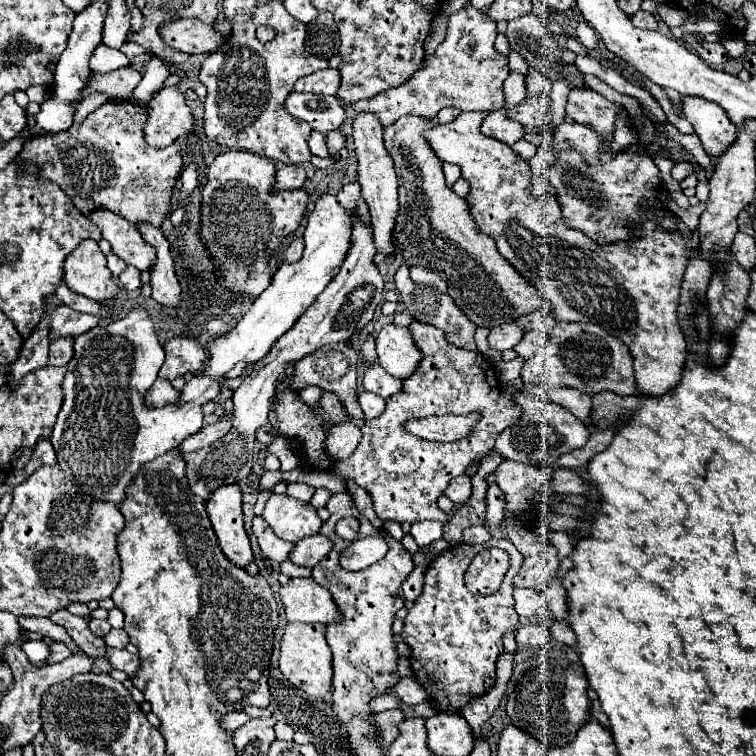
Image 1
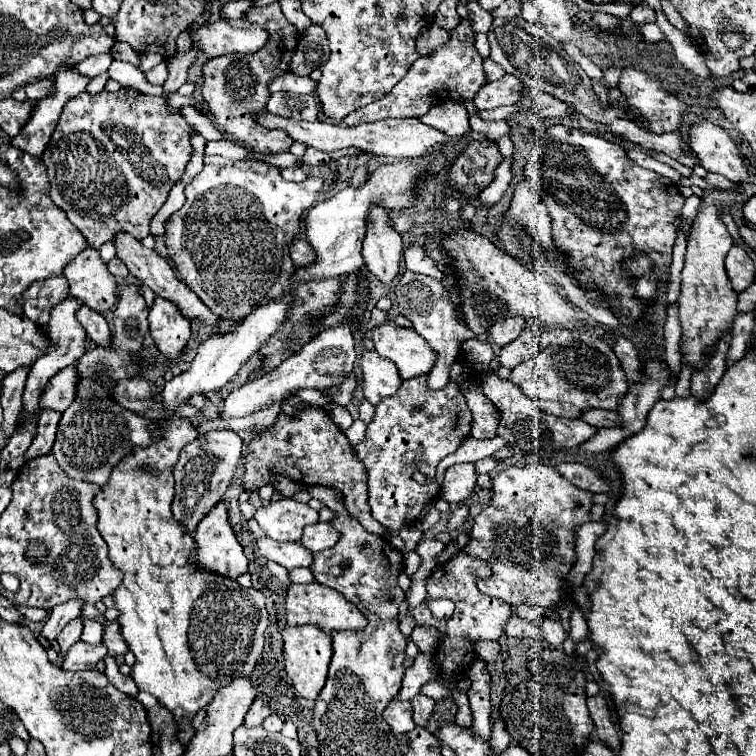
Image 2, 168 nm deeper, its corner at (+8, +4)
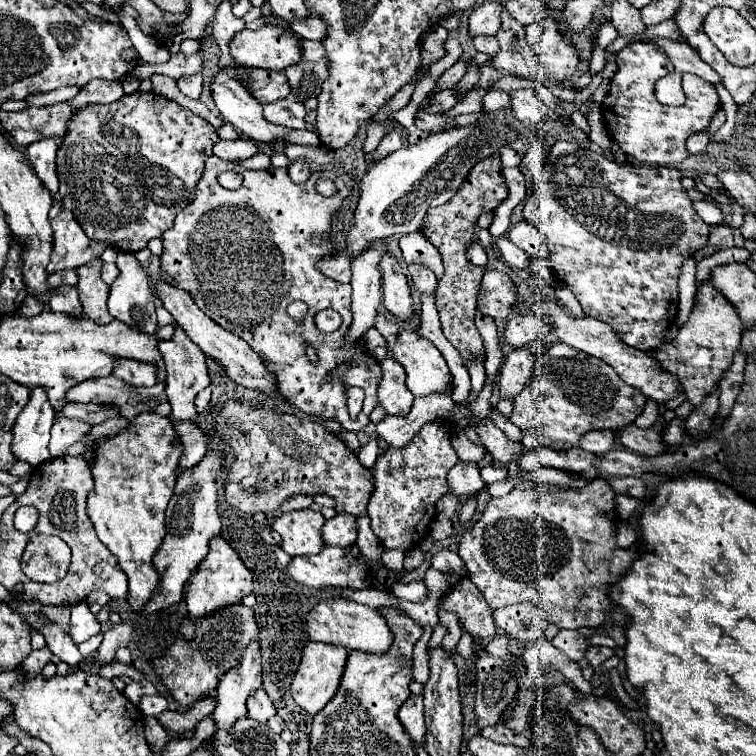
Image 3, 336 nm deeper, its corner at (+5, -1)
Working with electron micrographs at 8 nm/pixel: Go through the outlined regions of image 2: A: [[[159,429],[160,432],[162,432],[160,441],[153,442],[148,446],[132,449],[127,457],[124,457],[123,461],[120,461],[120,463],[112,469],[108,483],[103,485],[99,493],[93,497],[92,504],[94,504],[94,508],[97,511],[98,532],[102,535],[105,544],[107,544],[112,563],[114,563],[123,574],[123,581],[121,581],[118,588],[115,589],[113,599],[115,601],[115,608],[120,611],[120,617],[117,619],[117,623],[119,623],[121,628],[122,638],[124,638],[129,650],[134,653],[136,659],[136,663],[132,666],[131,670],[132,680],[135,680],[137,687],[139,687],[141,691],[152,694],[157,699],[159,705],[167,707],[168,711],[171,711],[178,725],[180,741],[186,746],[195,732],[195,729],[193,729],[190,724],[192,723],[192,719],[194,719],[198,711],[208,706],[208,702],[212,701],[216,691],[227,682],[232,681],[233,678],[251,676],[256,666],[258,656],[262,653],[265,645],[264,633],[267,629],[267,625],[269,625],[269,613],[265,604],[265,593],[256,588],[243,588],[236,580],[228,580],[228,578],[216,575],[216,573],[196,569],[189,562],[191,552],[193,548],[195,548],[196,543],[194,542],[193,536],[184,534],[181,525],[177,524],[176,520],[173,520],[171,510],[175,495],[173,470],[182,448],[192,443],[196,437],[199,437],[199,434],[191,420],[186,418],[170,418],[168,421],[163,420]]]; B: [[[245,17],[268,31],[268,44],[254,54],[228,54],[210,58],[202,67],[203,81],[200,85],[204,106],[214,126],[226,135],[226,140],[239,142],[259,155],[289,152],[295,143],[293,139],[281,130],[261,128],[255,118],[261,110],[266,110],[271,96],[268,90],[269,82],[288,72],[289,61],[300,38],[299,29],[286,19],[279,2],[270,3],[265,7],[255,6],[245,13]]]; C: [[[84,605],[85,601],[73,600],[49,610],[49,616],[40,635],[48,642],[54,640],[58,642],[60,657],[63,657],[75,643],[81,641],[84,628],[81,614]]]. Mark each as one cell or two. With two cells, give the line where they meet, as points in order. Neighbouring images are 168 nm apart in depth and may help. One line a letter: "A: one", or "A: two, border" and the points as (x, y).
A: one
B: one
C: two, border (80, 616), (72, 618), (61, 629), (55, 639)

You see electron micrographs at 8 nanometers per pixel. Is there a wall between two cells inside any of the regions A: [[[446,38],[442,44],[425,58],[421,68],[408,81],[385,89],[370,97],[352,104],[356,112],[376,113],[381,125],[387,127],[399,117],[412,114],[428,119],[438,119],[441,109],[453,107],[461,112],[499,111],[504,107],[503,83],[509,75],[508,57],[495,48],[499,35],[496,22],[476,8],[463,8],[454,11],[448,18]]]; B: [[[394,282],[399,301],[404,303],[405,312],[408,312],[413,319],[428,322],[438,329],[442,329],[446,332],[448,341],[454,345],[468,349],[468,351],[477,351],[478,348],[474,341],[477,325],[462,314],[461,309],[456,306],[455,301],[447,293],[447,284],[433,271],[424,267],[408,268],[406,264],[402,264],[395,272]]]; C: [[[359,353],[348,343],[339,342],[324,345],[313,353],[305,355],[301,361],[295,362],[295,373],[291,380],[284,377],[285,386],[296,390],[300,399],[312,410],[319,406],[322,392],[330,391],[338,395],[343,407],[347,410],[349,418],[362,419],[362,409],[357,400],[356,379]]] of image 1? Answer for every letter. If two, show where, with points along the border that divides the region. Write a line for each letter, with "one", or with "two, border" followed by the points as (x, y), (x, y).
A: one
B: two, border (409, 268), (409, 277), (416, 284), (432, 285), (445, 291)
C: two, border (296, 390), (308, 384), (316, 384), (323, 391)

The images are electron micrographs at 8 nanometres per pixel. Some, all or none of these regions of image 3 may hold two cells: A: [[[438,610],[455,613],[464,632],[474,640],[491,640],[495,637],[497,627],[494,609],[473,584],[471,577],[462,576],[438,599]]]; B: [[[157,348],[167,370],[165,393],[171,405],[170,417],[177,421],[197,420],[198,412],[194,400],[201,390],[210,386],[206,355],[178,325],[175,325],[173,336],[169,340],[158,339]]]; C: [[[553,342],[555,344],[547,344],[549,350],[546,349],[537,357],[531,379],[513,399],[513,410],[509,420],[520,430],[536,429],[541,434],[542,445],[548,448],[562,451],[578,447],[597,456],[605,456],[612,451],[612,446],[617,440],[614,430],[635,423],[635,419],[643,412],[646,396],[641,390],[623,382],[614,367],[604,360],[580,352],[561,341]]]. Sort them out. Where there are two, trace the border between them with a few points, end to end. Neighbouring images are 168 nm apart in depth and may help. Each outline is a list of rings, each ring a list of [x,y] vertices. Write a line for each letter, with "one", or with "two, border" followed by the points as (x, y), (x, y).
A: one
B: one
C: two, border (613, 430), (603, 428), (586, 431), (578, 439), (578, 447)

